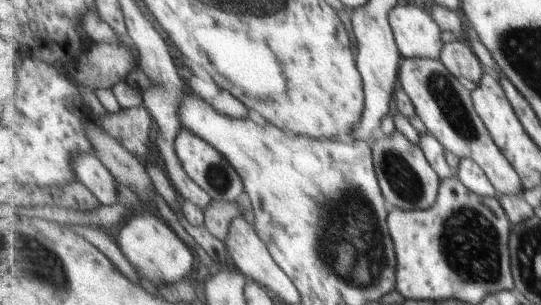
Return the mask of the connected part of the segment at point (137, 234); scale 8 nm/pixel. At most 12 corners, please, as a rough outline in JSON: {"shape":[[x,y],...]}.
{"shape":[[128,216],[123,254],[155,284],[186,278],[193,249],[162,217]]}

